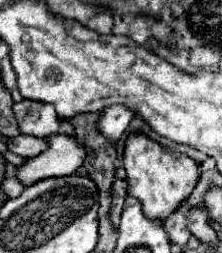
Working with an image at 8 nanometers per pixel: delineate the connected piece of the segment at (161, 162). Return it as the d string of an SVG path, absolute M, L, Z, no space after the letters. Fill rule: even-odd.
M139 134L129 136L125 144L123 166L127 172L129 196L135 196L141 202L143 214L149 220L163 222L167 216L171 216L189 198L189 194L193 192L199 180L199 166L195 160L179 152L173 152L169 148L163 148L161 144L149 140L147 136L139 136Z

